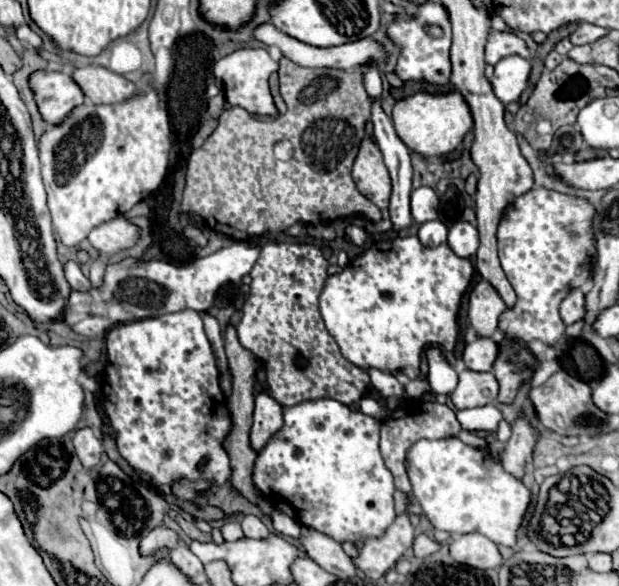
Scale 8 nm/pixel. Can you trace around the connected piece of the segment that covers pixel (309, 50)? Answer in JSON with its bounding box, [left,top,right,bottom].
[253,23,385,69]

